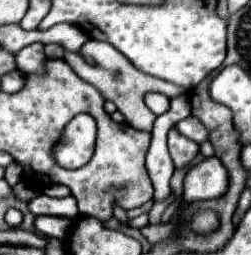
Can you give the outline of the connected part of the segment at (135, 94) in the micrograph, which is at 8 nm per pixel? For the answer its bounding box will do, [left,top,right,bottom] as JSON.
[64,40,186,132]

